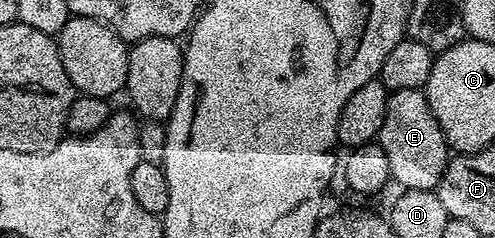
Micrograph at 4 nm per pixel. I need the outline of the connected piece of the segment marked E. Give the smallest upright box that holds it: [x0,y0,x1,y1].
[376,89,452,190]

